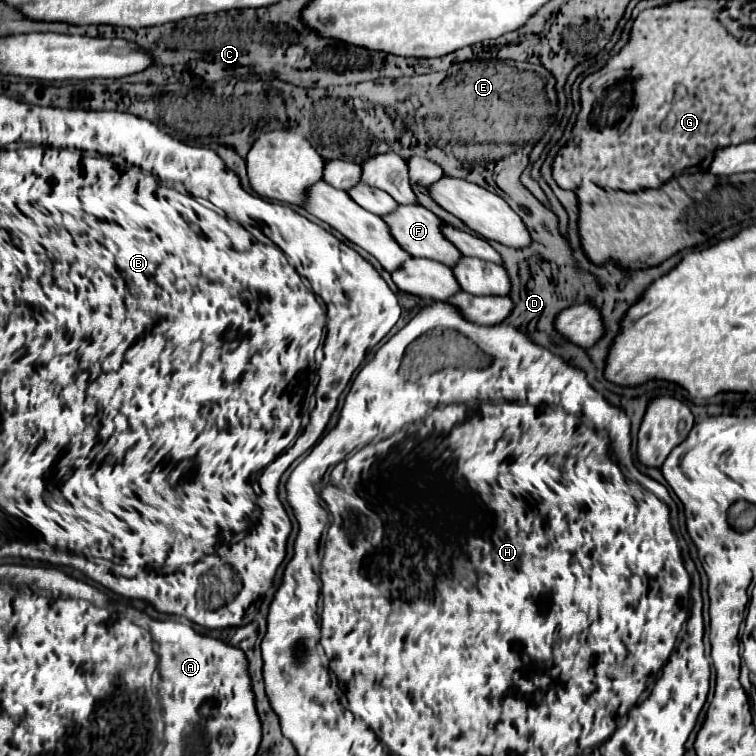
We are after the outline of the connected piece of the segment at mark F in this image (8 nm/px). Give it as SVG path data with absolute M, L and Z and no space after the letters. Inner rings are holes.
M416 203L402 205L394 213L390 213L390 217L382 217L382 219L386 221L386 225L390 225L390 233L394 233L394 239L398 241L398 245L402 245L402 249L406 249L406 253L410 253L412 257L434 259L448 267L456 265L456 261L460 259L460 251L454 245L450 245L450 241L446 241L440 233L442 221L422 205L416 205Z

